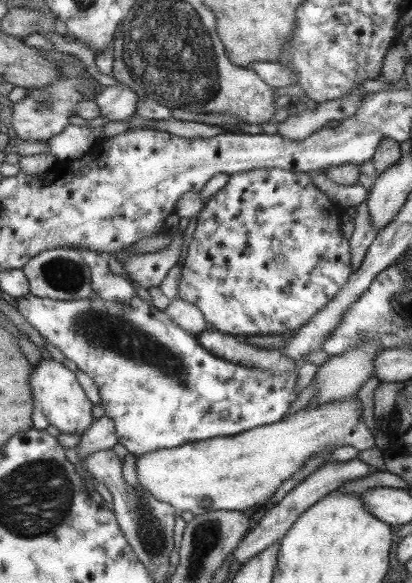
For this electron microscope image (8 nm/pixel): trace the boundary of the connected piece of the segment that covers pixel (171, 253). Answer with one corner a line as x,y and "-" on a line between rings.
177,229
170,235
169,246
161,252
143,255
127,253
120,261
124,275
135,281
141,288
148,289
150,286
159,285
169,268
178,263
183,236
185,236
185,231

